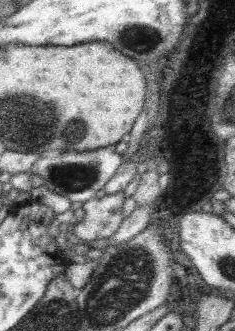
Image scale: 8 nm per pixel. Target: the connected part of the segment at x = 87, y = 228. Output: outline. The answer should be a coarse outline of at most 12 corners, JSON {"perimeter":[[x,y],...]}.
{"perimeter":[[123,192],[83,202],[69,228],[80,240],[112,236],[123,220]]}

